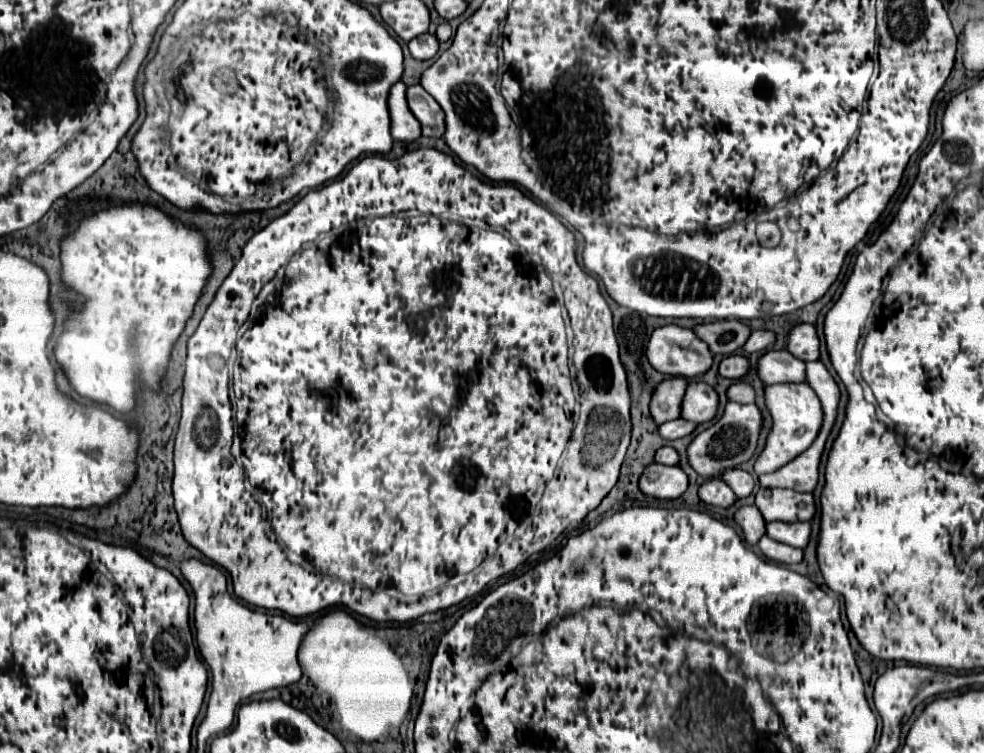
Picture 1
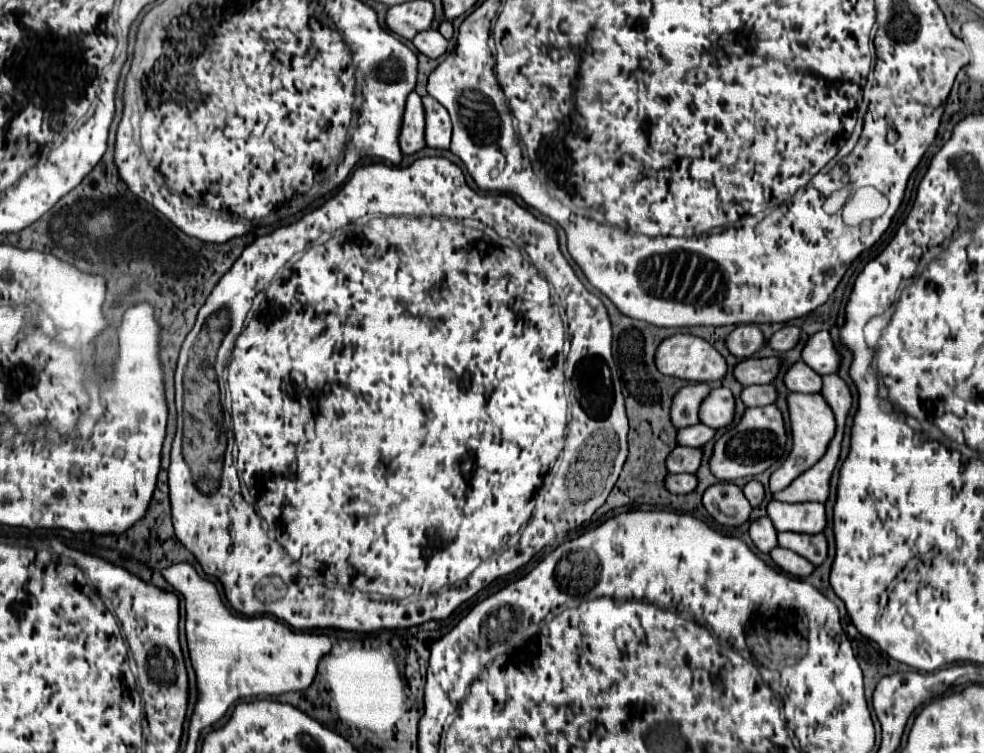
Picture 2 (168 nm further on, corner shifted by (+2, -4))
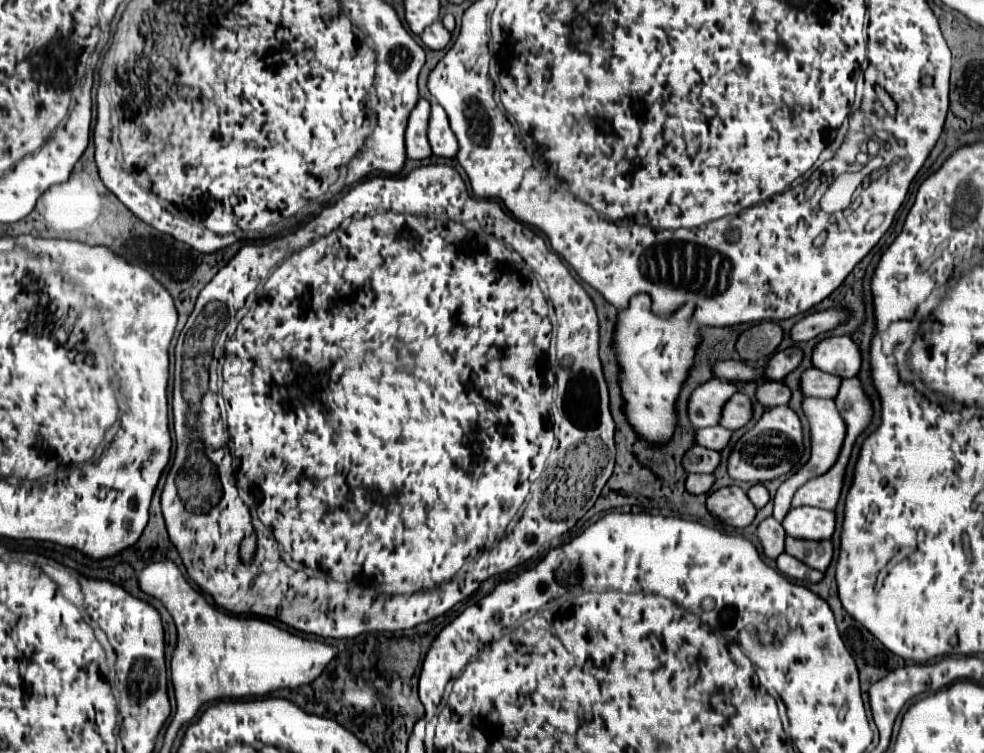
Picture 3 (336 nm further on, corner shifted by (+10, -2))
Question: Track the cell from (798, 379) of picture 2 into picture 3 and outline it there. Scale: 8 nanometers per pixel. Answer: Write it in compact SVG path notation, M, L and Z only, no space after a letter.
M810 368L802 374L802 392L804 396L814 396L814 398L836 398L840 390L840 376L822 372L818 368Z

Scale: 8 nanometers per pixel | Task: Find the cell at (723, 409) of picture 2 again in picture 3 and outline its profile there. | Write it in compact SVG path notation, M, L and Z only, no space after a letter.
M738 392L736 396L732 396L728 400L728 406L724 406L724 414L722 414L720 424L724 424L730 430L740 430L752 420L752 414L754 414L752 400L748 396L744 396L742 392Z

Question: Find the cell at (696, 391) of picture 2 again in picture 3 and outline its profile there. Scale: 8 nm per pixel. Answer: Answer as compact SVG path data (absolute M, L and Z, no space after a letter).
M712 378L700 388L696 388L688 402L688 416L696 428L718 426L724 404L736 394L738 388L732 382Z

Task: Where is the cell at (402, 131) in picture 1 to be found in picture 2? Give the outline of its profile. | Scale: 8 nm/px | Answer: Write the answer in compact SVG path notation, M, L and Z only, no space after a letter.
M412 92L406 100L404 116L402 116L402 130L400 130L400 150L404 154L414 154L422 150L424 144L424 110L422 100L416 92Z

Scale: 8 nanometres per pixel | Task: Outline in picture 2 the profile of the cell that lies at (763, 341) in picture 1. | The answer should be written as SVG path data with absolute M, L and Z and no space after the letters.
M786 326L786 328L778 330L776 334L772 334L772 338L764 346L778 350L778 352L786 352L798 342L798 336L800 336L800 330L796 326Z

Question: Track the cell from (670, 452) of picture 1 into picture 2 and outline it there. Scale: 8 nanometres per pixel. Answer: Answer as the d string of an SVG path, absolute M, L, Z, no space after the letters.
M676 446L666 458L666 468L672 474L678 474L678 472L694 474L698 470L698 466L700 466L700 456L702 456L702 452L698 448Z

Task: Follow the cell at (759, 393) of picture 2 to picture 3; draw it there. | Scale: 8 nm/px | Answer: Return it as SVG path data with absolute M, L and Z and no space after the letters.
M762 382L762 384L758 384L758 390L756 390L756 398L766 408L788 404L790 396L792 396L792 392L788 386L784 386L784 382Z

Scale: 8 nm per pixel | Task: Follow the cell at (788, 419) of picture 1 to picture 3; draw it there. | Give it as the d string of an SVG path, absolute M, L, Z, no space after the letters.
M804 398L802 408L804 408L804 412L808 416L810 430L812 430L812 454L810 454L808 464L804 464L800 470L796 470L794 474L790 474L788 480L778 488L776 498L774 498L774 518L778 522L782 522L784 516L788 514L788 510L792 508L792 498L794 498L796 490L802 484L806 484L810 478L820 476L820 474L826 474L836 464L836 460L840 456L840 450L842 450L842 444L844 444L844 438L846 438L846 422L840 416L834 400L826 400L826 398Z

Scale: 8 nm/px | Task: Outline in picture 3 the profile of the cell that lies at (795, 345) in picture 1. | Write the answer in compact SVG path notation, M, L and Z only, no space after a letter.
M832 336L822 340L814 352L812 362L816 368L836 374L840 378L854 378L860 372L862 356L856 342L850 336Z

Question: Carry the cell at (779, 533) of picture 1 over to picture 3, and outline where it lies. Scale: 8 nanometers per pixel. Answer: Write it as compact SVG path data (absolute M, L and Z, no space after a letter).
M786 538L786 552L814 570L826 572L834 556L834 544L830 540L812 542L812 540Z

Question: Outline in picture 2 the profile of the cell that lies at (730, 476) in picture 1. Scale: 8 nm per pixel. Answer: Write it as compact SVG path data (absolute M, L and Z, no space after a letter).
M756 480L746 482L744 488L742 488L742 492L744 492L744 496L748 498L748 502L750 502L752 506L758 506L758 504L762 502L762 498L764 498L764 488L762 488L762 484L756 482Z

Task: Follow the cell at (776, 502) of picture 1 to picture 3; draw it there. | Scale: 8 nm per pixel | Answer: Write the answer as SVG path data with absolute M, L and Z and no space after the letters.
M792 508L782 522L784 530L792 538L802 540L830 540L836 530L836 514L816 508Z

